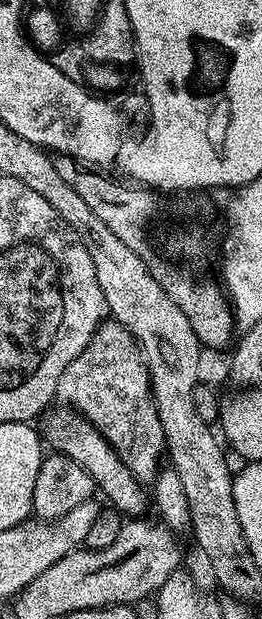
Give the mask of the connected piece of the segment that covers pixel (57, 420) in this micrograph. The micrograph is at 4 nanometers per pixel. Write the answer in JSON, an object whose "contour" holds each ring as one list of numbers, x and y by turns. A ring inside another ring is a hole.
{"contour":[[73,408,51,409,45,415,46,423,40,426,40,434,47,447,55,446,74,462,85,467,99,491,103,490,111,498,113,509,126,516,142,516,148,506,148,490,137,476,124,464,124,460,108,444,106,437,88,419],[51,413,51,414,50,414],[50,414,50,415,49,415],[130,514,130,515,129,515]]}

